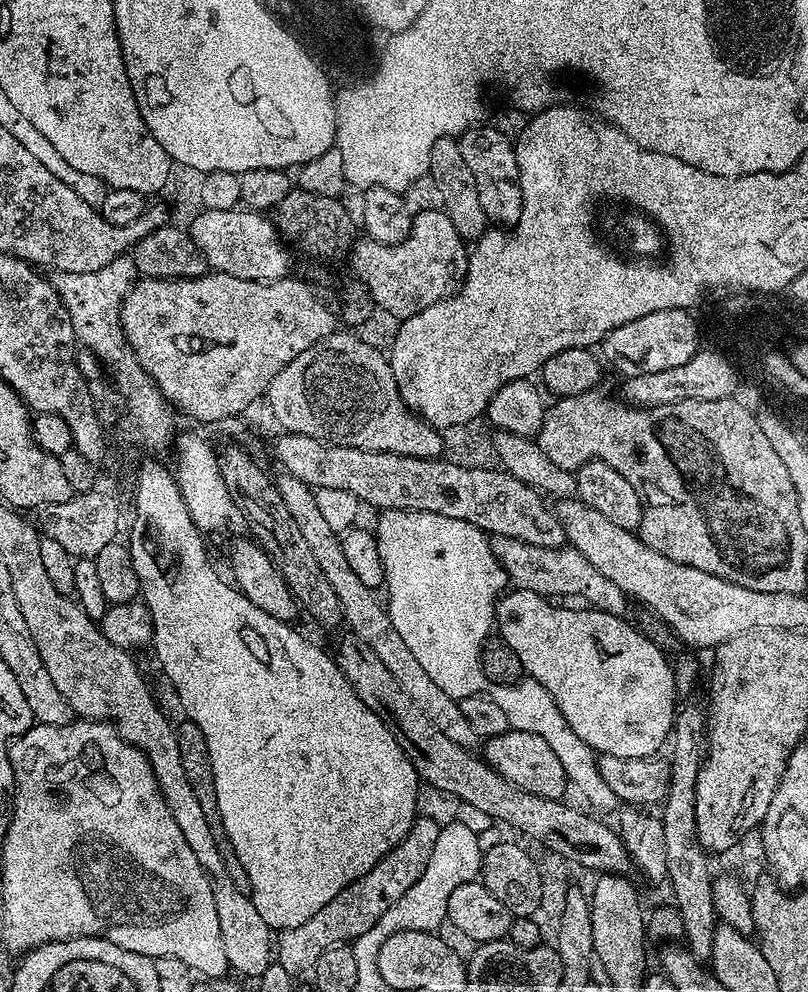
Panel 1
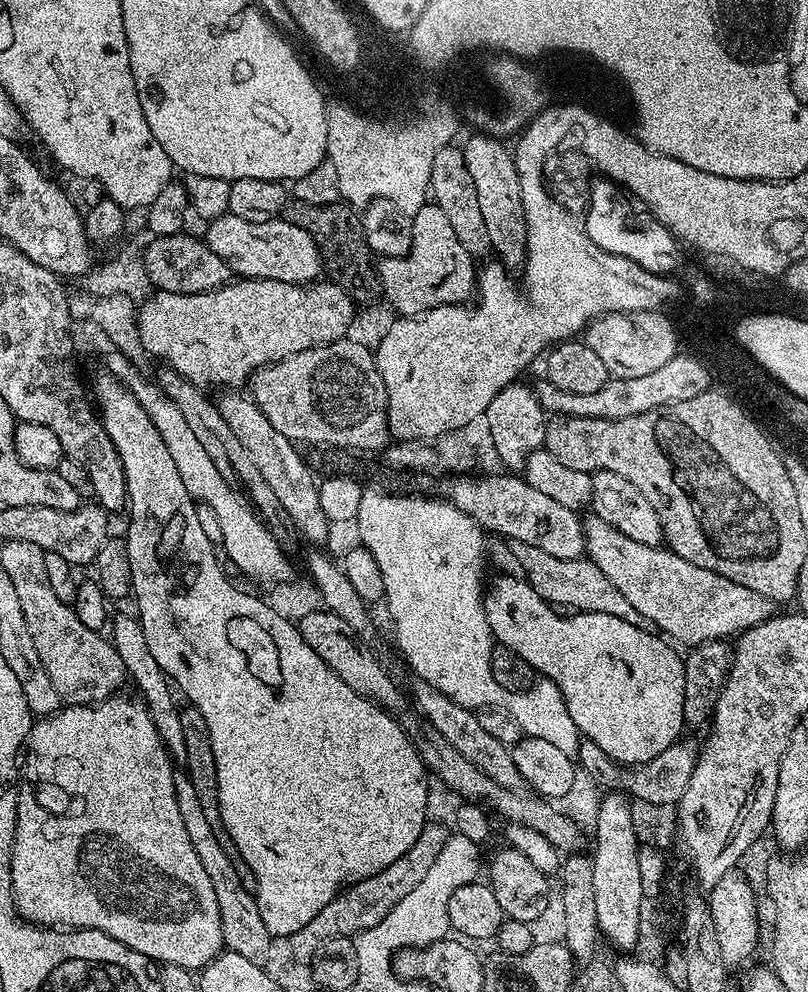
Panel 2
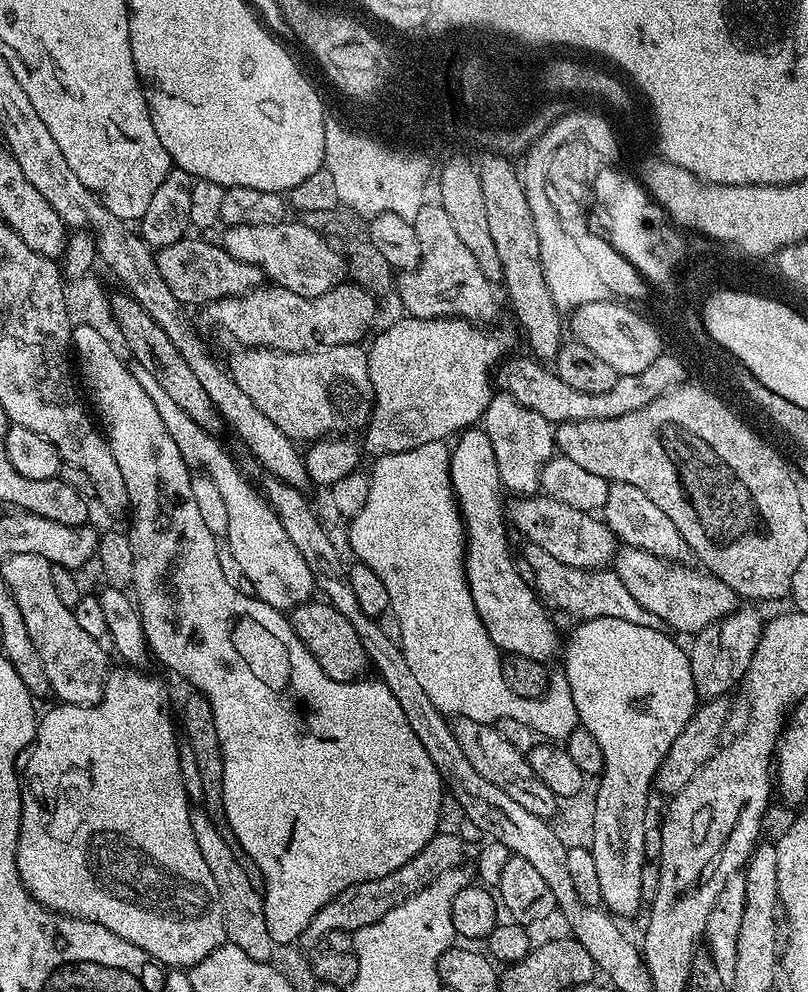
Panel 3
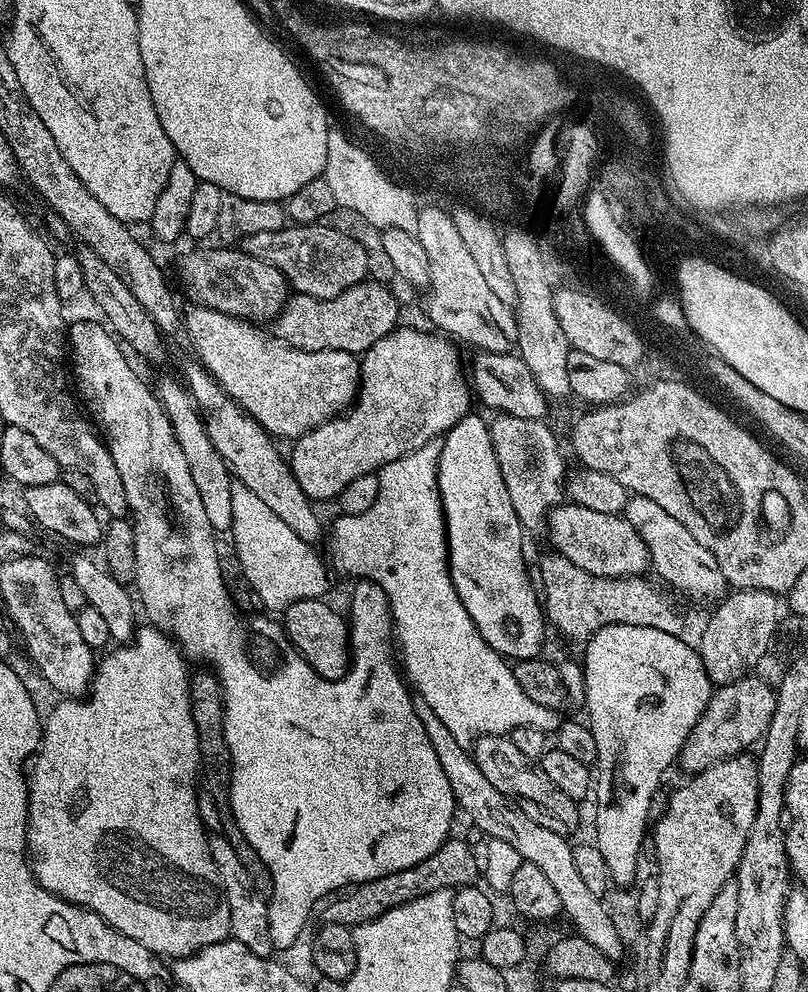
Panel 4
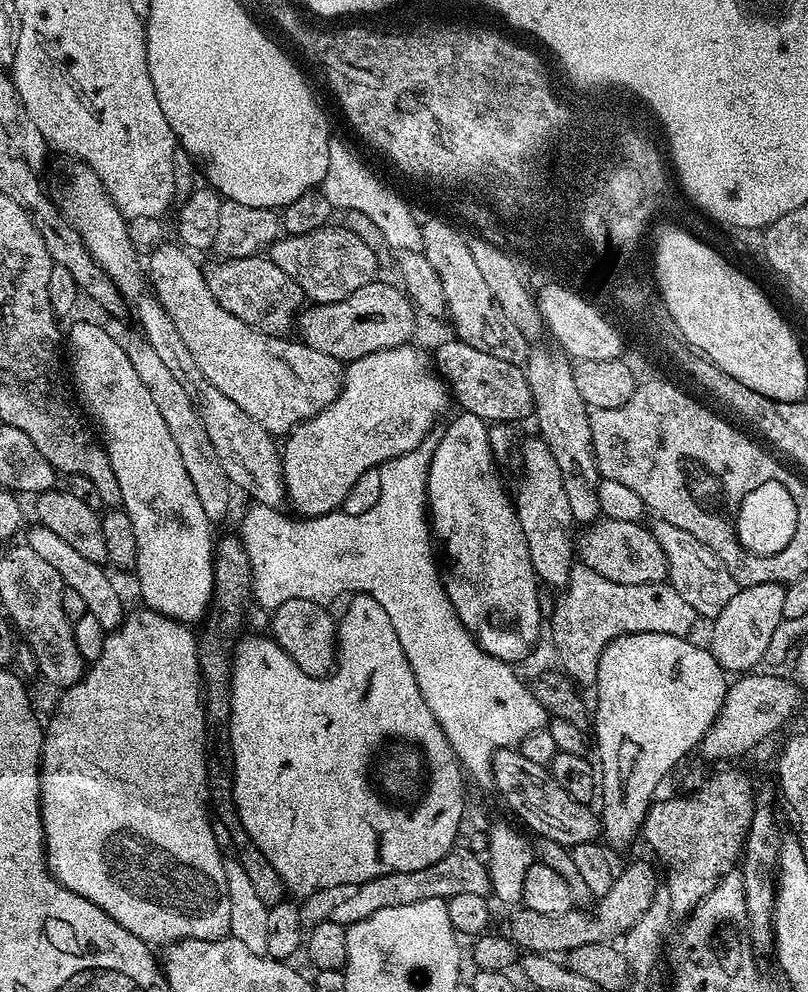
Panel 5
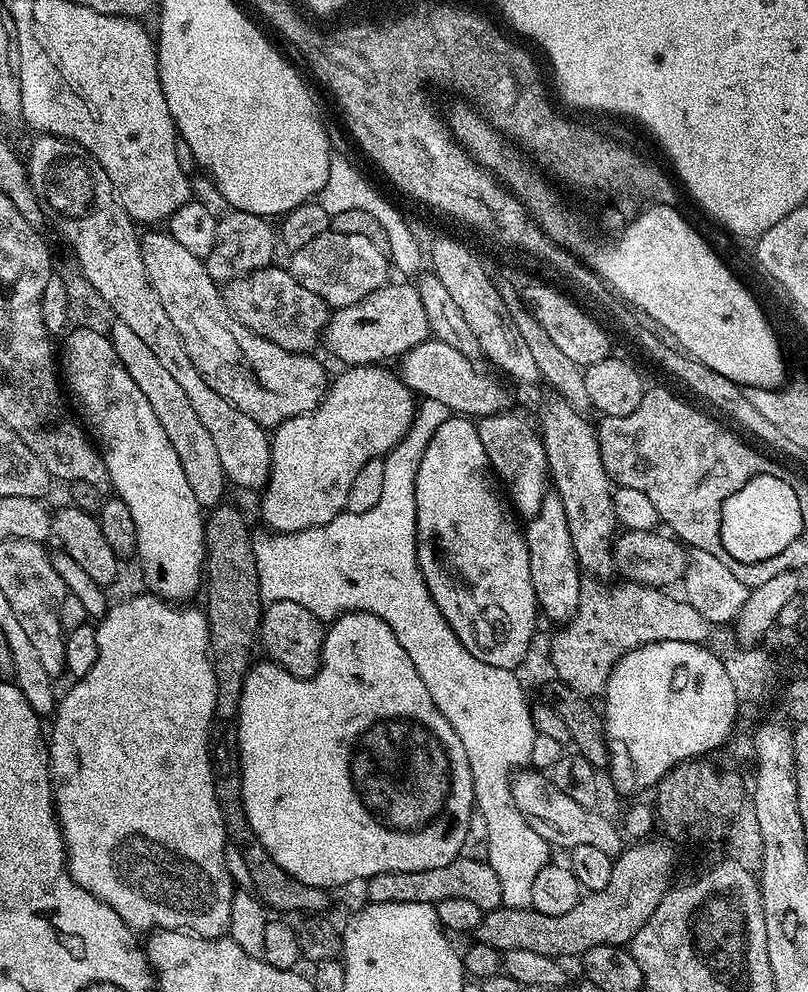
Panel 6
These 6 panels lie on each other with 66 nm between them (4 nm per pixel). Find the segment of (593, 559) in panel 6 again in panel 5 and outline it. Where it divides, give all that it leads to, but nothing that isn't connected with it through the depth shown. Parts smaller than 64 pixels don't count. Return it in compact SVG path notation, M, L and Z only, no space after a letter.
M533 347L528 353L526 371L528 373L528 385L532 395L532 410L539 439L546 442L550 454L554 456L554 462L558 464L558 471L562 474L562 486L566 486L566 498L570 502L570 514L577 525L588 526L601 515L600 511L600 482L601 475L596 469L596 459L592 453L592 439L590 428L588 404L578 394L578 386L574 386L572 377L573 361L559 350L551 352L548 348Z

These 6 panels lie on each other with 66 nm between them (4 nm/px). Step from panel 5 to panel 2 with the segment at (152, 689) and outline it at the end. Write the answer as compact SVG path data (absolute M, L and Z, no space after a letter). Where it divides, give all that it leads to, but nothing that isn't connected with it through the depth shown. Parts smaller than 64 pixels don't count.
M124 695L109 696L91 706L61 707L54 715L37 719L28 731L27 741L22 748L22 759L18 764L16 833L12 847L12 897L16 899L16 909L25 921L37 926L102 930L102 934L130 946L130 950L138 950L138 954L153 962L203 970L224 948L218 894L214 894L214 882L210 882L210 874L206 874L206 869L194 850L194 842L190 842L190 834L186 834L186 822L182 822L182 814L178 810L174 761L155 729L144 701L140 698L131 700Z

